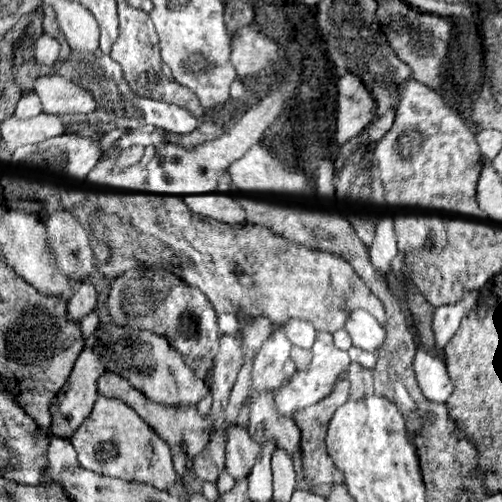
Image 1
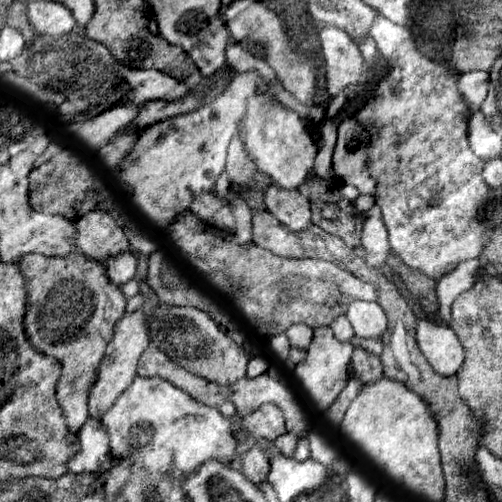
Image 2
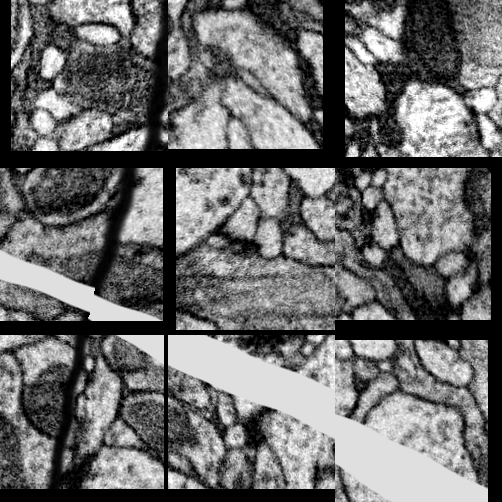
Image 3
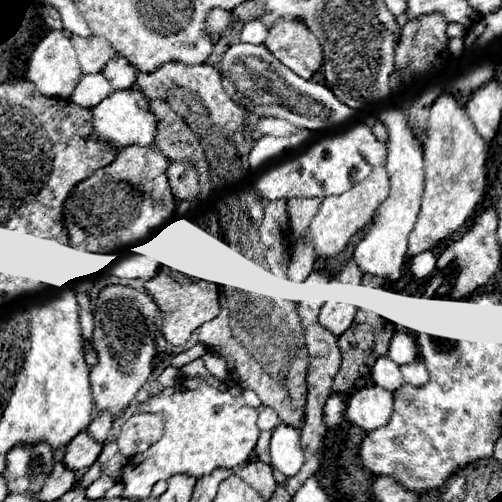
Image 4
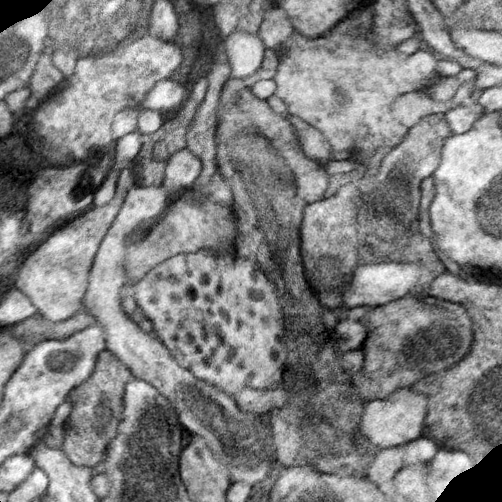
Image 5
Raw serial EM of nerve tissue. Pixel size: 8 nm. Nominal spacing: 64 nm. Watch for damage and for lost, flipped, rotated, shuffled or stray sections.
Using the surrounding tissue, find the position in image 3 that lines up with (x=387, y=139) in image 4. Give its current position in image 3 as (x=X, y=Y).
(x=203, y=94)

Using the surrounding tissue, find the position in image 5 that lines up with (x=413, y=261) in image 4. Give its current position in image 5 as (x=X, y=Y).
(x=113, y=200)

